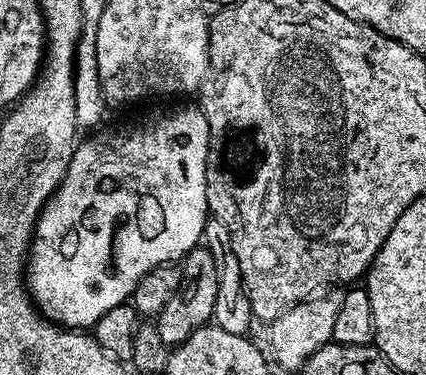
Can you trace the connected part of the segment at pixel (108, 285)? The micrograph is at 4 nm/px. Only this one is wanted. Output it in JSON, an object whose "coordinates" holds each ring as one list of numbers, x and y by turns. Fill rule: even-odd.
{"coordinates":[[200,107,173,108,162,116,153,116,130,130,129,136,121,132,101,132,94,140,82,139,73,149,73,157,65,171,61,185,53,191,53,196,43,206,33,231,33,242,29,246,29,255,25,265,25,282,29,290,29,299,33,301,38,312,47,320,60,324,62,328,78,330,92,329,93,325,107,314,107,310,115,310,115,306,126,303,132,297,135,286,153,268,160,264,177,262,186,252,202,243,209,203,205,193,205,163,209,153,209,127,204,111]]}

